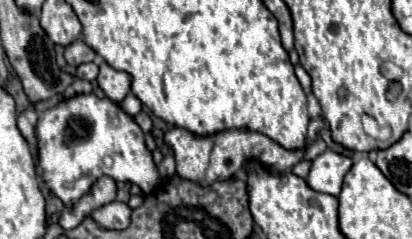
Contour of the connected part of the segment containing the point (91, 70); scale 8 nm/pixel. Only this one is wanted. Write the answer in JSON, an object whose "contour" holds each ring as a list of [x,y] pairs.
{"contour":[[[92,62],[92,64],[80,64],[80,66],[76,68],[76,76],[82,78],[82,80],[92,82],[92,80],[96,80],[96,76],[98,76],[98,66],[96,66],[94,62]]]}

